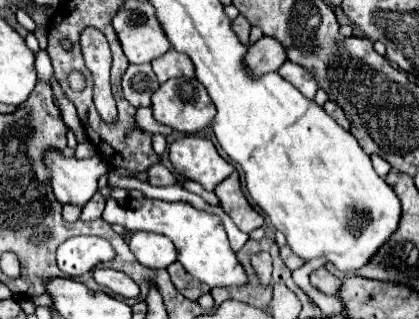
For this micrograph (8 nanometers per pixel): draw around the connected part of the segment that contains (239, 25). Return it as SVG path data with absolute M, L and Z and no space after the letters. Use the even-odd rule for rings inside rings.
M238 16L236 20L232 20L232 28L238 34L238 38L242 40L242 44L248 44L248 36L250 36L250 22L244 20L244 16Z

